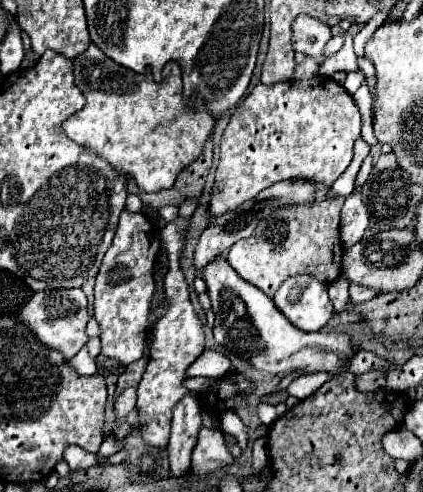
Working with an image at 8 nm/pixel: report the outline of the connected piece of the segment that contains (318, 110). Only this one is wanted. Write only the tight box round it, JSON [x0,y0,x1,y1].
[208,76,360,224]

